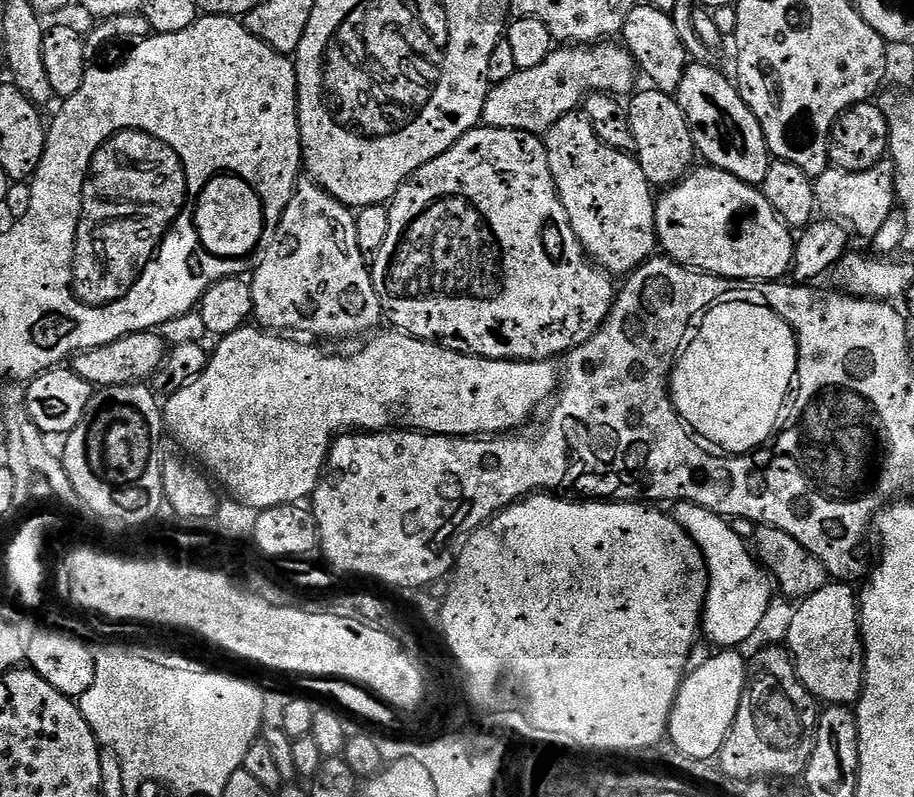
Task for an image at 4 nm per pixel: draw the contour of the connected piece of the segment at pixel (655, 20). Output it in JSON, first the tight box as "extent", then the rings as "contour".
{"extent":[622,2,690,94],"contour":[[[640,2],[630,14],[626,14],[626,22],[622,33],[623,47],[636,61],[639,71],[649,80],[651,87],[657,92],[675,94],[682,82],[682,74],[690,63],[685,37],[678,34],[678,26],[674,26],[671,15],[656,8],[650,2]]]}

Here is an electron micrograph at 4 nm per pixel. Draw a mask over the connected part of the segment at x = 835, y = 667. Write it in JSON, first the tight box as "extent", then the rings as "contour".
{"extent":[786,582,864,705],"contour":[[[829,582],[823,584],[814,594],[799,601],[796,613],[788,624],[786,647],[792,653],[792,665],[796,667],[798,678],[804,683],[804,689],[817,701],[825,705],[855,705],[864,688],[864,642],[860,639],[858,623],[858,600],[853,585],[848,582]]]}

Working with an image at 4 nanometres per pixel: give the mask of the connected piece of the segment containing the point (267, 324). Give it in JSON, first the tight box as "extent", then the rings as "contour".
{"extent":[250,178,382,337],"contour":[[[311,178],[297,183],[282,218],[263,245],[250,283],[252,315],[265,330],[363,337],[382,320],[369,261],[358,250],[353,209],[335,200]]]}

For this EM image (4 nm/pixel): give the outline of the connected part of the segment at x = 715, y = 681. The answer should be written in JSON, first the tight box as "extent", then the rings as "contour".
{"extent":[666,650,748,760],"contour":[[[736,650],[717,651],[704,666],[685,675],[668,719],[666,733],[667,739],[682,754],[692,759],[712,760],[719,757],[726,734],[730,734],[732,723],[736,720],[748,682],[748,665],[740,654]]]}

